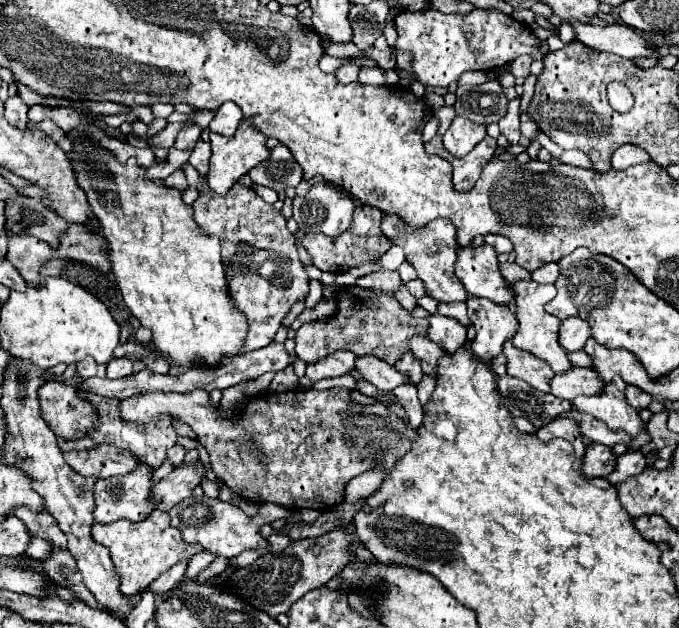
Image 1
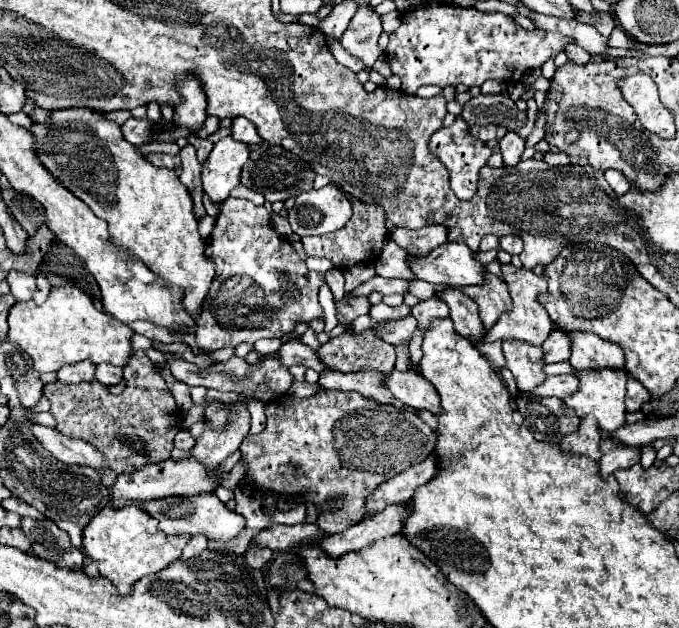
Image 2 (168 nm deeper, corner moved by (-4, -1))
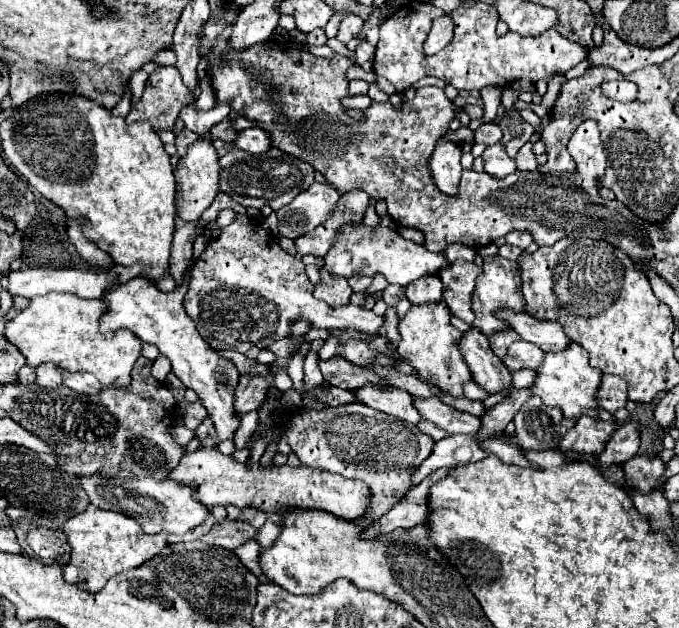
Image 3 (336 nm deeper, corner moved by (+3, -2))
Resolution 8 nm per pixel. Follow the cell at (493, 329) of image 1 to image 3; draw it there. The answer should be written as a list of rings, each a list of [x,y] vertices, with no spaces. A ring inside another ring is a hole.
[[[457,261],[439,271],[439,279],[443,281],[443,299],[453,315],[463,319],[465,323],[473,323],[471,295],[477,285],[477,277],[481,275],[481,267],[467,261]]]

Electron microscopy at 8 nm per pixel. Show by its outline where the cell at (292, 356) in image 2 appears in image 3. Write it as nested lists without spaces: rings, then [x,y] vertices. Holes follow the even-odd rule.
[[[333,357],[327,361],[319,359],[319,369],[323,373],[323,379],[329,385],[341,387],[341,389],[359,389],[367,381],[369,383],[381,383],[381,379],[373,371],[367,371],[359,365],[353,365],[341,357]]]

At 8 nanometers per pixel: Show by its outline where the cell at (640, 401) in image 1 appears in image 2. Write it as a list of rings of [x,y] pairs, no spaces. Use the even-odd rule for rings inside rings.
[[[628,378],[626,382],[626,412],[638,412],[642,404],[648,402],[648,390],[640,386],[634,378]]]

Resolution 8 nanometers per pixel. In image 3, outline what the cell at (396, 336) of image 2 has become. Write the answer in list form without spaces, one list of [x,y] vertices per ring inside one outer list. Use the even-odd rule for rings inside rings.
[[[235,215],[233,223],[221,229],[221,235],[211,239],[197,259],[191,271],[191,285],[185,295],[185,311],[195,321],[197,331],[215,351],[231,349],[231,351],[249,351],[253,345],[259,349],[269,347],[273,341],[287,337],[293,331],[293,323],[297,319],[307,319],[315,329],[333,329],[341,327],[345,331],[361,331],[365,335],[377,335],[381,323],[385,323],[383,315],[373,311],[345,305],[339,309],[331,309],[313,297],[313,283],[305,273],[305,265],[301,259],[285,253],[279,243],[275,243],[273,235],[261,227],[259,221],[251,221],[247,215]]]

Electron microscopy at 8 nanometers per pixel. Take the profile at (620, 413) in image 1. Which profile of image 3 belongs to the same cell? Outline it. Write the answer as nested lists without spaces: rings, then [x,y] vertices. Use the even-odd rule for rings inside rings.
[[[571,343],[565,351],[545,353],[545,359],[537,369],[537,381],[533,383],[533,395],[539,395],[545,405],[557,407],[567,419],[579,419],[581,415],[599,419],[597,391],[601,377],[603,373],[589,365],[589,353],[579,343]]]

